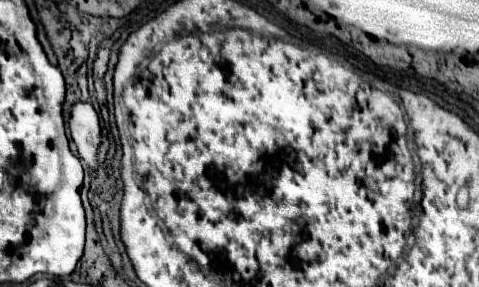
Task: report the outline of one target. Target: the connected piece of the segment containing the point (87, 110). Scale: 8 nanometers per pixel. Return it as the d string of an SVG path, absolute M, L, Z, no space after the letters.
M77 102L71 110L69 118L71 126L71 138L77 146L77 152L81 160L91 168L91 172L97 170L97 150L101 146L101 126L99 116L91 102Z

